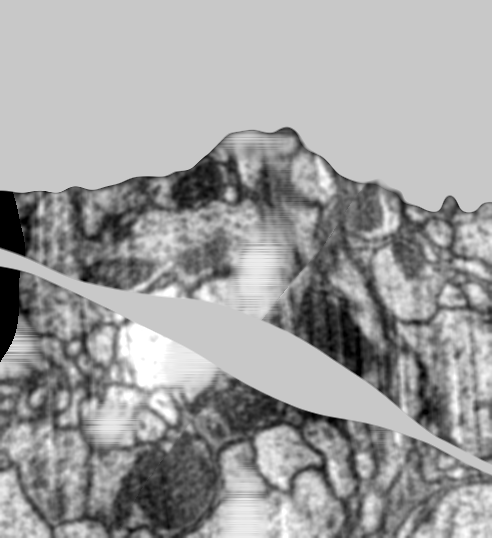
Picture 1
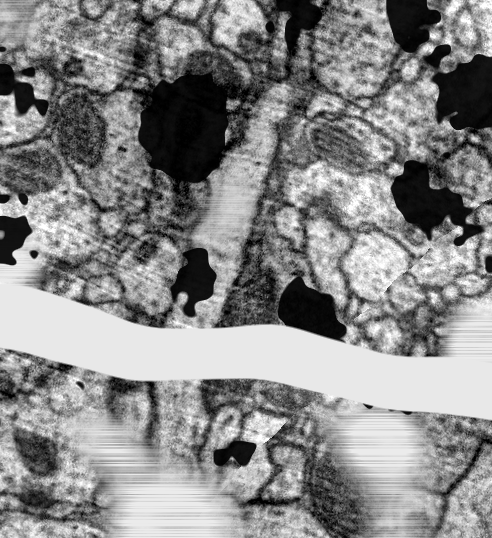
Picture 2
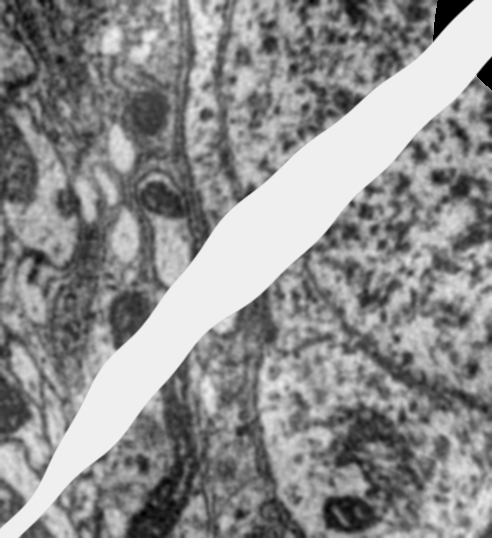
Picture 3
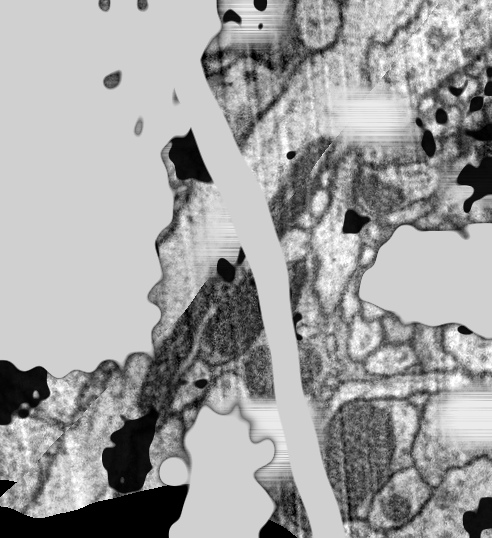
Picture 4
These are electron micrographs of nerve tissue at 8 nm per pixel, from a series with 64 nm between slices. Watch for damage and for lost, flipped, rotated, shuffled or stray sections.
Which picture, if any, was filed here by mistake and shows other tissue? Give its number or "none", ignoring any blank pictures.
3

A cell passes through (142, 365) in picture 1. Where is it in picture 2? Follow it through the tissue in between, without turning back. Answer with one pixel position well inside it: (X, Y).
(378, 270)

